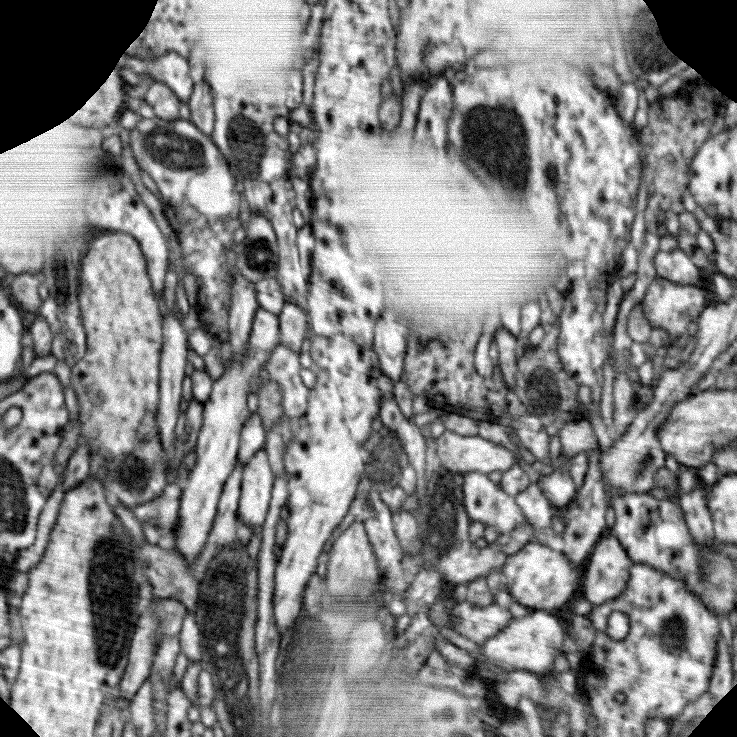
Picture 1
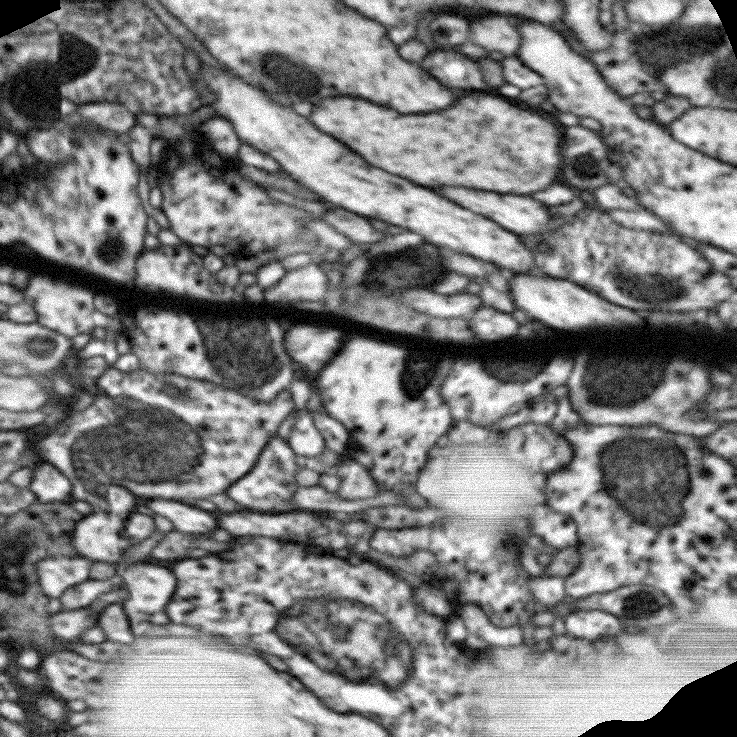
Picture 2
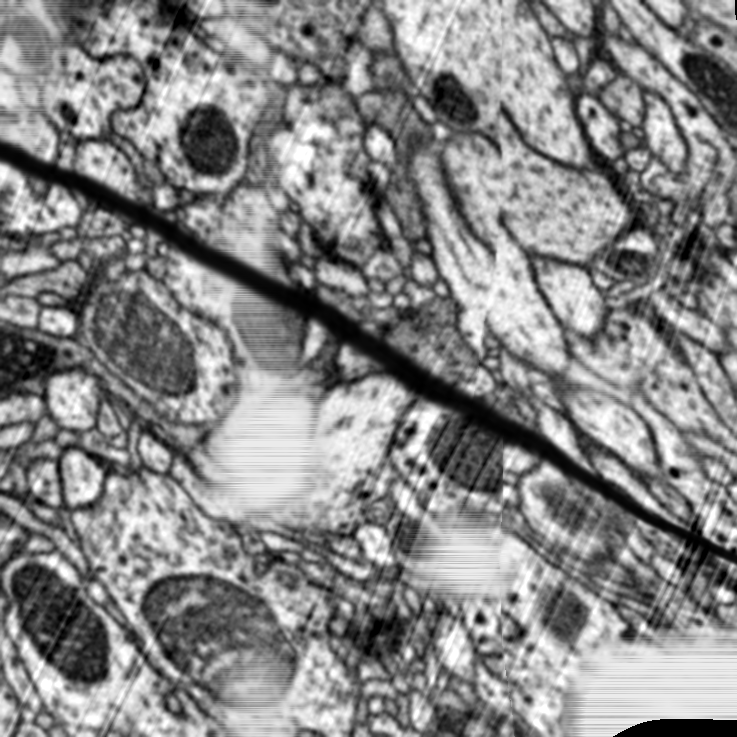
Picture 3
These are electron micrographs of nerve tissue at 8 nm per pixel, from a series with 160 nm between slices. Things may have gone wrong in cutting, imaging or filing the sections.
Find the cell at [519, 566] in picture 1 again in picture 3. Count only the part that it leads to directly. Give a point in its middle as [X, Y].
[73, 398]

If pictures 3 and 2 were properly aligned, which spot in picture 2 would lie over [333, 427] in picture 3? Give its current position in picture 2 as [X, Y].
[357, 401]

